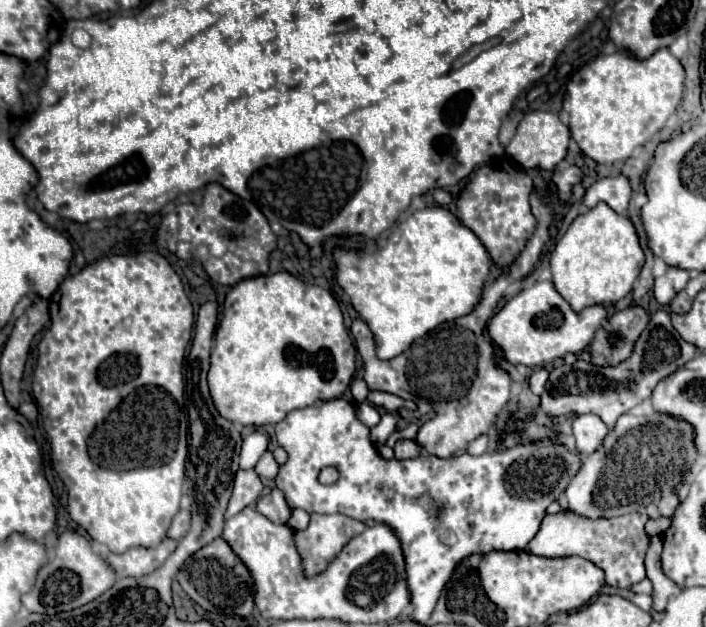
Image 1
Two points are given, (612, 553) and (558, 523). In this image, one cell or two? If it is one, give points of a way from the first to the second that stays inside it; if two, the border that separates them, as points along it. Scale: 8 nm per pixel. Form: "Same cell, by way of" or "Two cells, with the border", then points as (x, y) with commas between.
Same cell, by way of (583, 536)

